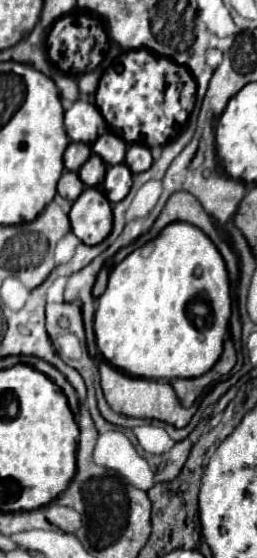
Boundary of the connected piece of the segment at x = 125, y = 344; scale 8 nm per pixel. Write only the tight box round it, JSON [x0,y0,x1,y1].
[95,221,231,379]

